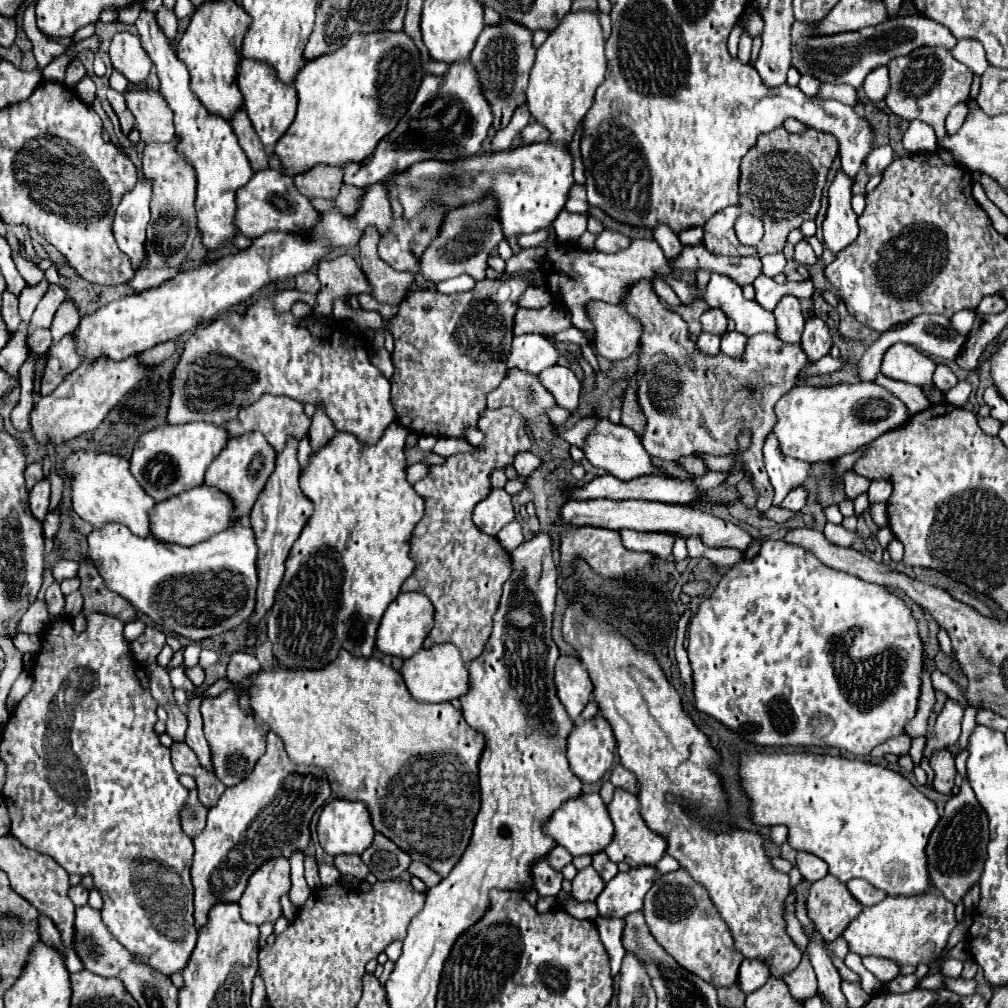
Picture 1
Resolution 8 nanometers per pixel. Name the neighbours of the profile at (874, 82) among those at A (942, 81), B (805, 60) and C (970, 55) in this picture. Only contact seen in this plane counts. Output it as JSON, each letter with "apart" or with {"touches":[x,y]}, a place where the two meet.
{"A":{"touches":[889,82]},"B":{"touches":[871,71]},"C":"apart"}

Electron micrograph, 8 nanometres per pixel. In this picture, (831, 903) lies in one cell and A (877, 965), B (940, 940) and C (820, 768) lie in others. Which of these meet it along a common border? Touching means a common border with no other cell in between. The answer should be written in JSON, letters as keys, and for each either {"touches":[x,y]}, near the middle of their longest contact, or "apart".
{"A":"apart","B":{"touches":[852,920]},"C":{"touches":[836,877]}}

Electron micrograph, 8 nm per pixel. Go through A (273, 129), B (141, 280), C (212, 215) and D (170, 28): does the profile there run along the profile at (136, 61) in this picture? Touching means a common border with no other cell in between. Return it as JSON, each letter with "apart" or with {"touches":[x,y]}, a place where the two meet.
{"A":"apart","B":"apart","C":{"touches":[146,50]},"D":"apart"}

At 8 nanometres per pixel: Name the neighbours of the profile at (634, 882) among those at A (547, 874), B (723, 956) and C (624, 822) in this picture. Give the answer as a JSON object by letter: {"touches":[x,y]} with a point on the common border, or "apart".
{"A":"apart","B":{"touches":[648,891]},"C":{"touches":[643,864]}}

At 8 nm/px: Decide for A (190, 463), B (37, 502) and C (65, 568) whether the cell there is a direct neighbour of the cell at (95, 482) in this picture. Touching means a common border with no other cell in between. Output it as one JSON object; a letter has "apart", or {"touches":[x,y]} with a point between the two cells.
{"A":{"touches":[139,483]},"B":"apart","C":"apart"}

